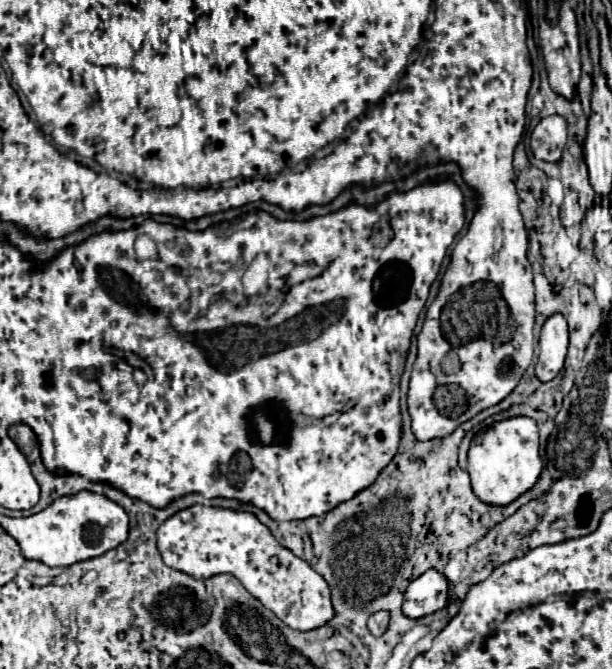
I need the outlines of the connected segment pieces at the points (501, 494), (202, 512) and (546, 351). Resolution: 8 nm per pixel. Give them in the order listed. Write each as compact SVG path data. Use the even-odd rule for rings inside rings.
M514 417L494 423L484 435L478 435L472 441L468 453L472 489L476 497L488 505L508 505L532 489L542 473L542 465L538 427L530 417Z
M194 505L160 525L158 549L168 567L196 579L208 579L218 573L234 575L248 593L292 629L310 631L334 617L328 583L304 559L282 547L252 513ZM228 553L232 555L228 557Z
M556 313L552 315L540 333L540 355L536 363L536 377L546 383L552 381L564 367L568 349L568 325L566 319Z

